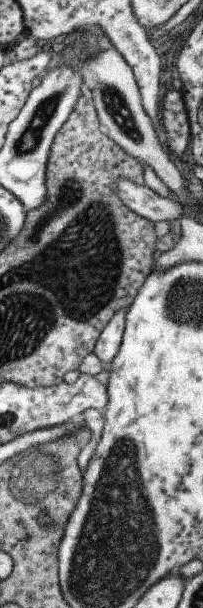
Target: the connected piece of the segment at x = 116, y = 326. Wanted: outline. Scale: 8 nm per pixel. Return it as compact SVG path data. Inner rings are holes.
M128 307L117 311L117 315L109 321L109 324L103 329L96 343L94 355L99 357L103 366L109 367L111 361L115 359L115 355L119 353L119 347L121 347L122 336L125 330L125 315L127 315L127 311L129 311Z

